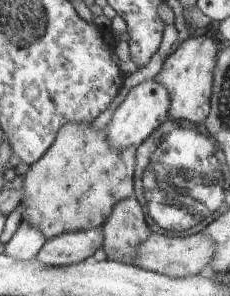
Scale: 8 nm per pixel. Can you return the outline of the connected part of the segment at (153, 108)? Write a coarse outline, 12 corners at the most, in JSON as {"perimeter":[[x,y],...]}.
{"perimeter":[[167,86],[129,90],[105,127],[114,150],[139,148],[168,123]]}

